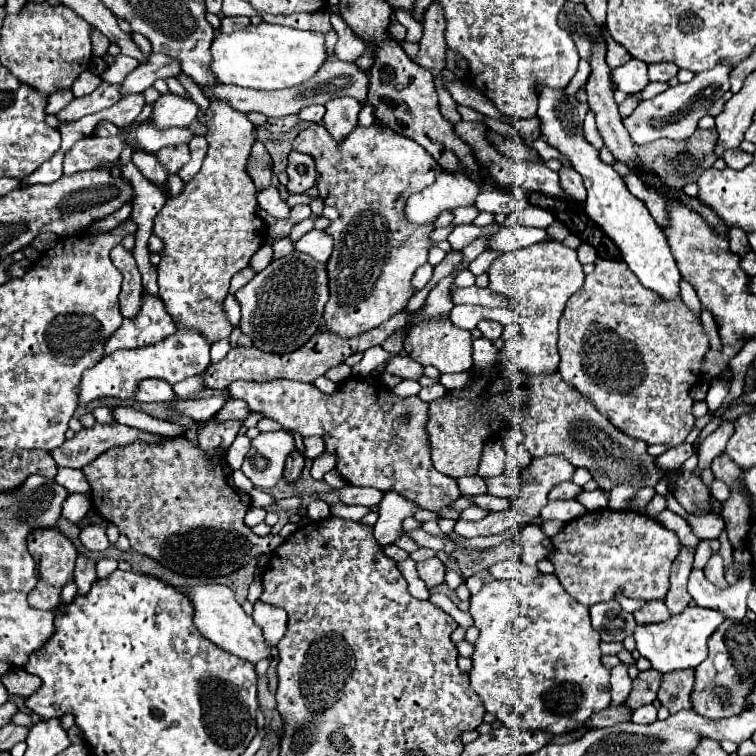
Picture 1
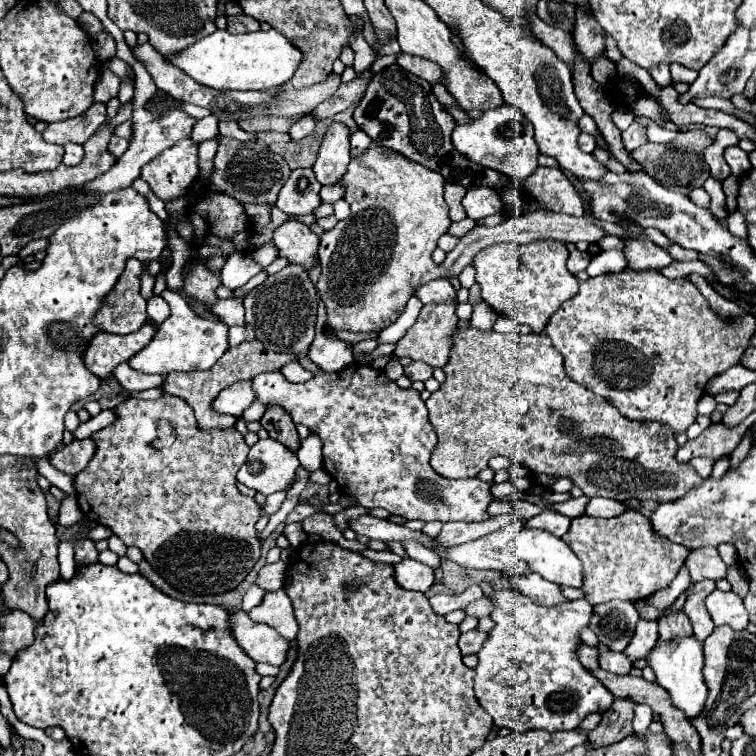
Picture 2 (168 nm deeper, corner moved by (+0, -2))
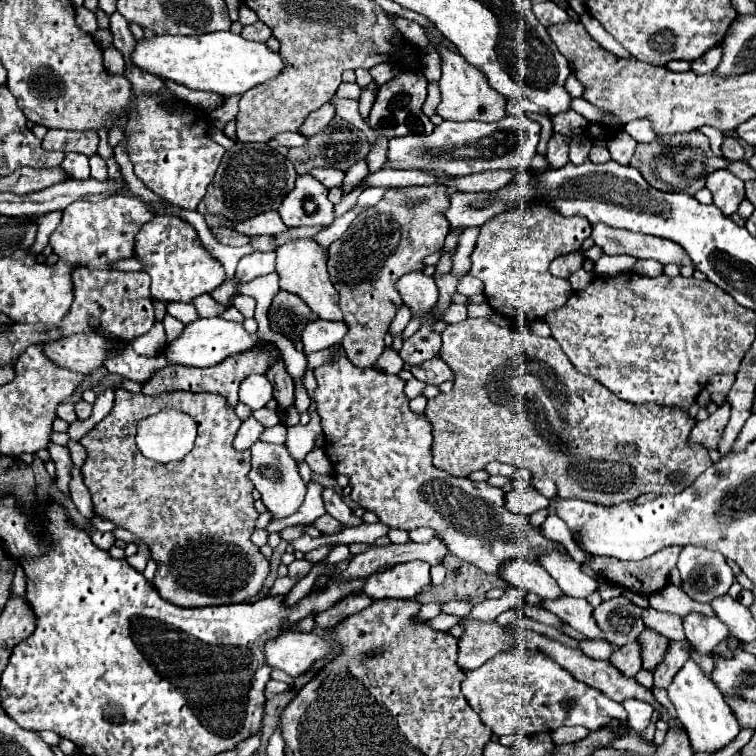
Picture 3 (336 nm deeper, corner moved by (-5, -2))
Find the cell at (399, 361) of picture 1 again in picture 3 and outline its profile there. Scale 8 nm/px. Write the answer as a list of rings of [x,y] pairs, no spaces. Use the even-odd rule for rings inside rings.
[[[432,358],[418,366],[412,366],[410,372],[414,374],[416,380],[420,380],[424,384],[434,384],[434,386],[438,386],[446,380],[454,380],[454,372],[446,366],[446,362],[442,358]]]

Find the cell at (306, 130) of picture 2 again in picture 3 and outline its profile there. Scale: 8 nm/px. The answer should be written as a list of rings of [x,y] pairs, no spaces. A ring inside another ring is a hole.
[[[284,132],[284,134],[280,134],[280,136],[274,136],[274,140],[276,140],[280,146],[294,148],[294,146],[302,146],[302,144],[306,144],[308,138],[304,138],[304,136],[298,134],[298,132]]]

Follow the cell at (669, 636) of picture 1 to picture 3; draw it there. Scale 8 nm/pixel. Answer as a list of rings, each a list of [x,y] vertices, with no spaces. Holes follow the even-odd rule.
[[[688,660],[686,666],[674,676],[672,684],[668,686],[668,696],[670,696],[672,704],[676,706],[678,720],[684,726],[694,752],[714,754],[714,752],[726,748],[738,736],[740,724],[738,724],[734,712],[724,702],[724,696],[716,688],[716,684],[694,664],[694,660]]]

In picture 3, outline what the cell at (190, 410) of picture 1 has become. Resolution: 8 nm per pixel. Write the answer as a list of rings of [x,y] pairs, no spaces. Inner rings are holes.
[[[254,374],[248,376],[242,384],[240,384],[240,400],[244,404],[248,404],[252,410],[264,408],[266,402],[272,398],[272,384],[268,382],[268,378],[264,374]]]

